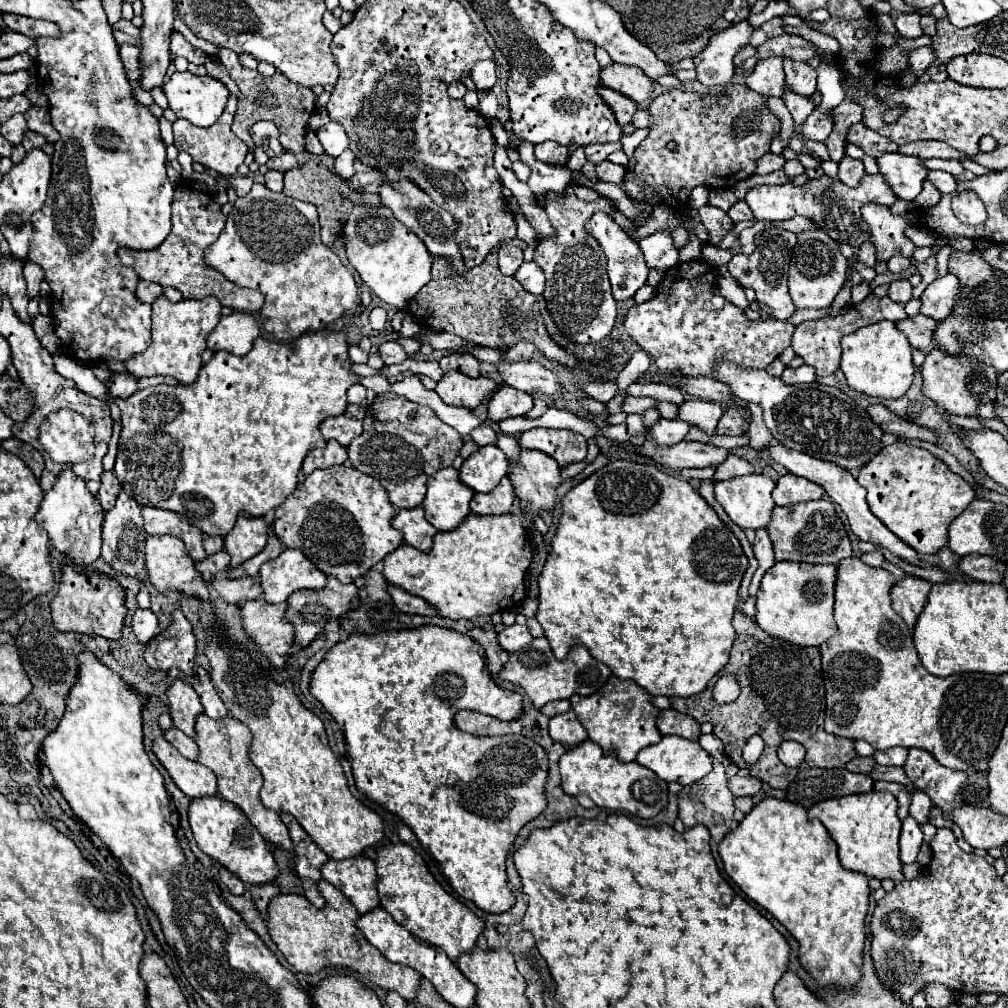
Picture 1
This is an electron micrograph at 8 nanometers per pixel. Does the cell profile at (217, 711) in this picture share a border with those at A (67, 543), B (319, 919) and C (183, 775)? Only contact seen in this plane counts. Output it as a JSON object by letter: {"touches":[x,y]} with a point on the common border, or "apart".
{"A":"apart","B":"apart","C":"apart"}

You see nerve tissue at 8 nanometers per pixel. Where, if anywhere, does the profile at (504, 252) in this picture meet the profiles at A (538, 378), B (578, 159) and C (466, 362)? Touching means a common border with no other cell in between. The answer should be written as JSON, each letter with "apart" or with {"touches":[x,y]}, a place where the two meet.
{"A":"apart","B":"apart","C":"apart"}

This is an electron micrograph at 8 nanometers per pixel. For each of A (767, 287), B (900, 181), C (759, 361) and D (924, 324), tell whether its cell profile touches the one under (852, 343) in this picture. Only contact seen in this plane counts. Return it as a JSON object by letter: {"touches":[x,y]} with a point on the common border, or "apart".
{"A":"apart","B":"apart","C":"apart","D":{"touches":[904,334]}}

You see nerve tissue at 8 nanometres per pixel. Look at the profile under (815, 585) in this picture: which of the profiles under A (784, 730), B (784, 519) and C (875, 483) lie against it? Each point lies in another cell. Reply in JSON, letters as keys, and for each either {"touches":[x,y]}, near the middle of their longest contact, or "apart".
{"A":{"touches":[782,639]},"B":{"touches":[806,562]},"C":"apart"}

